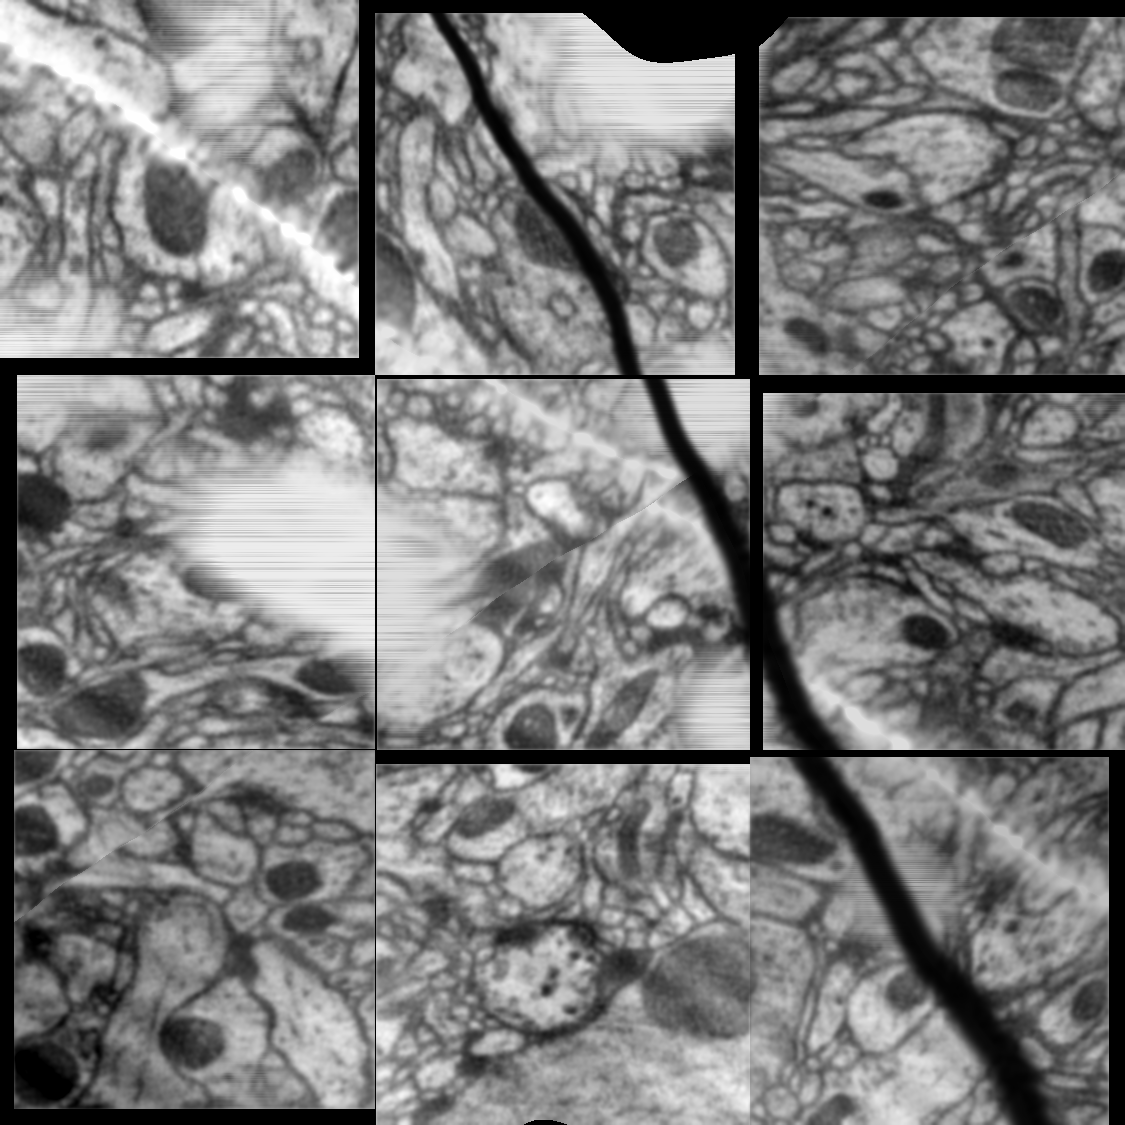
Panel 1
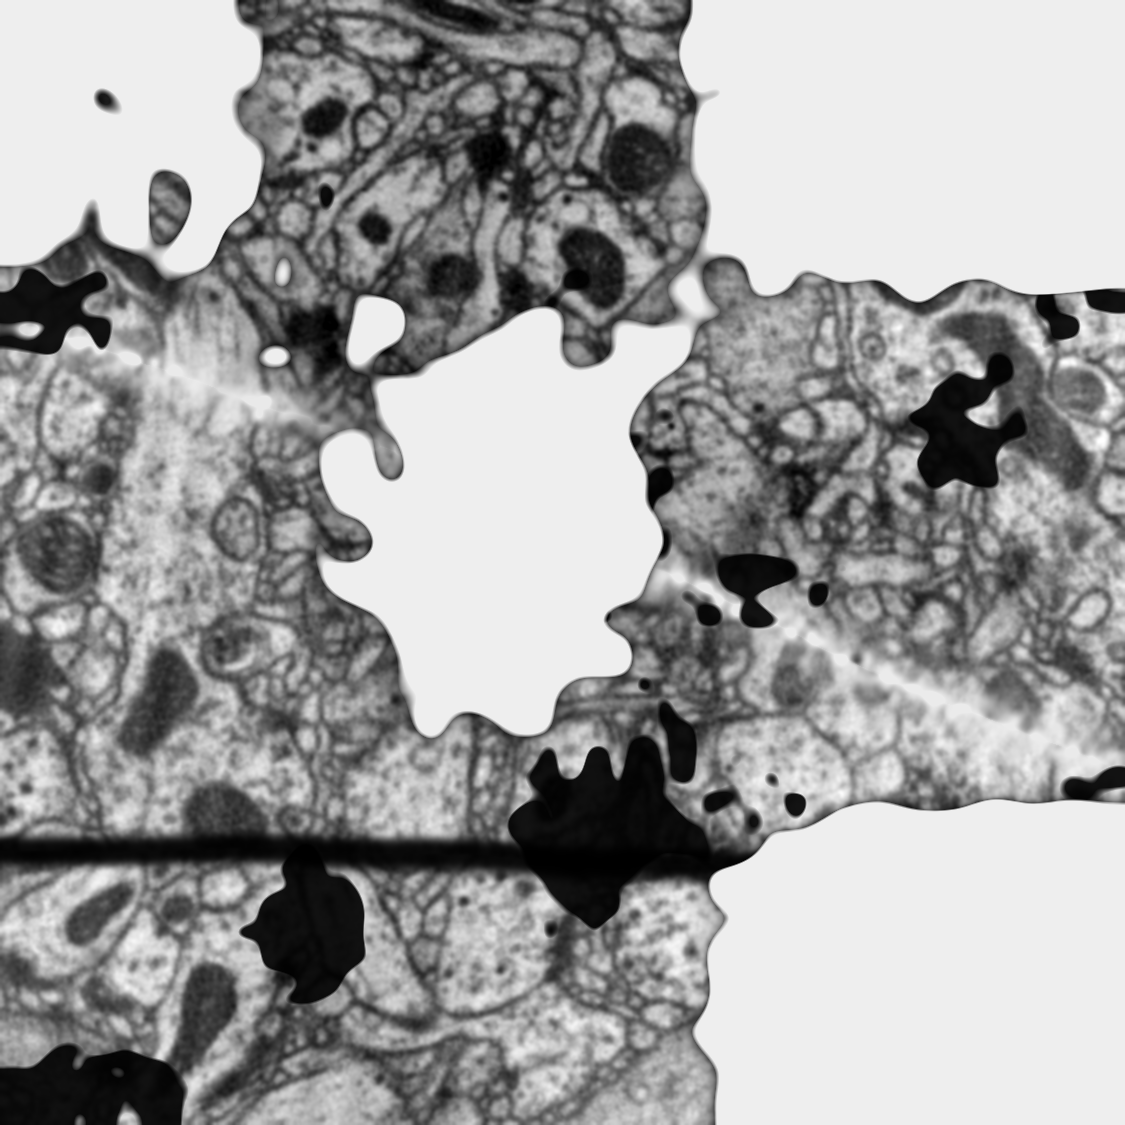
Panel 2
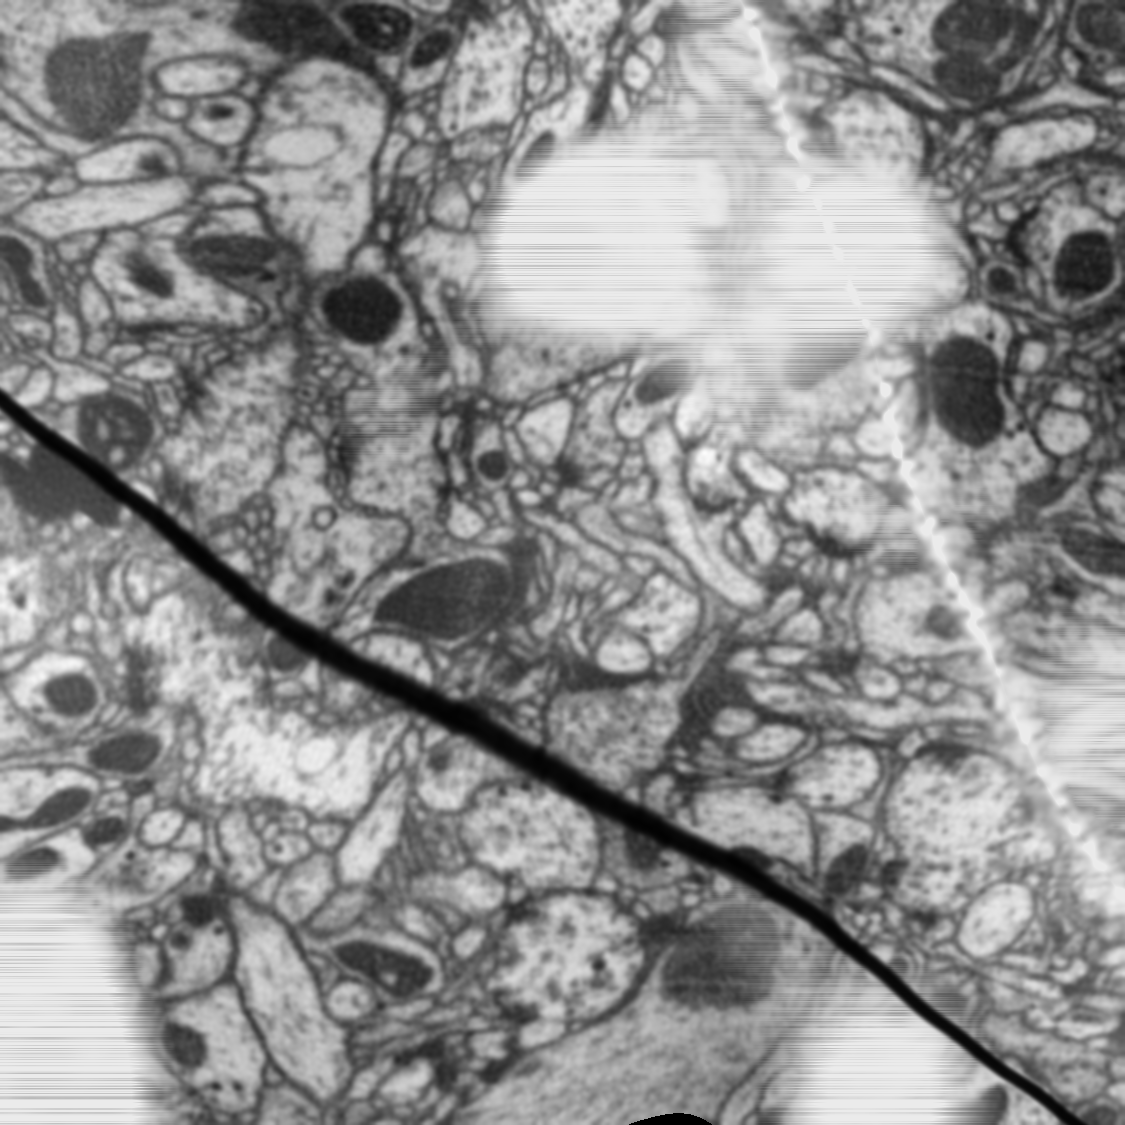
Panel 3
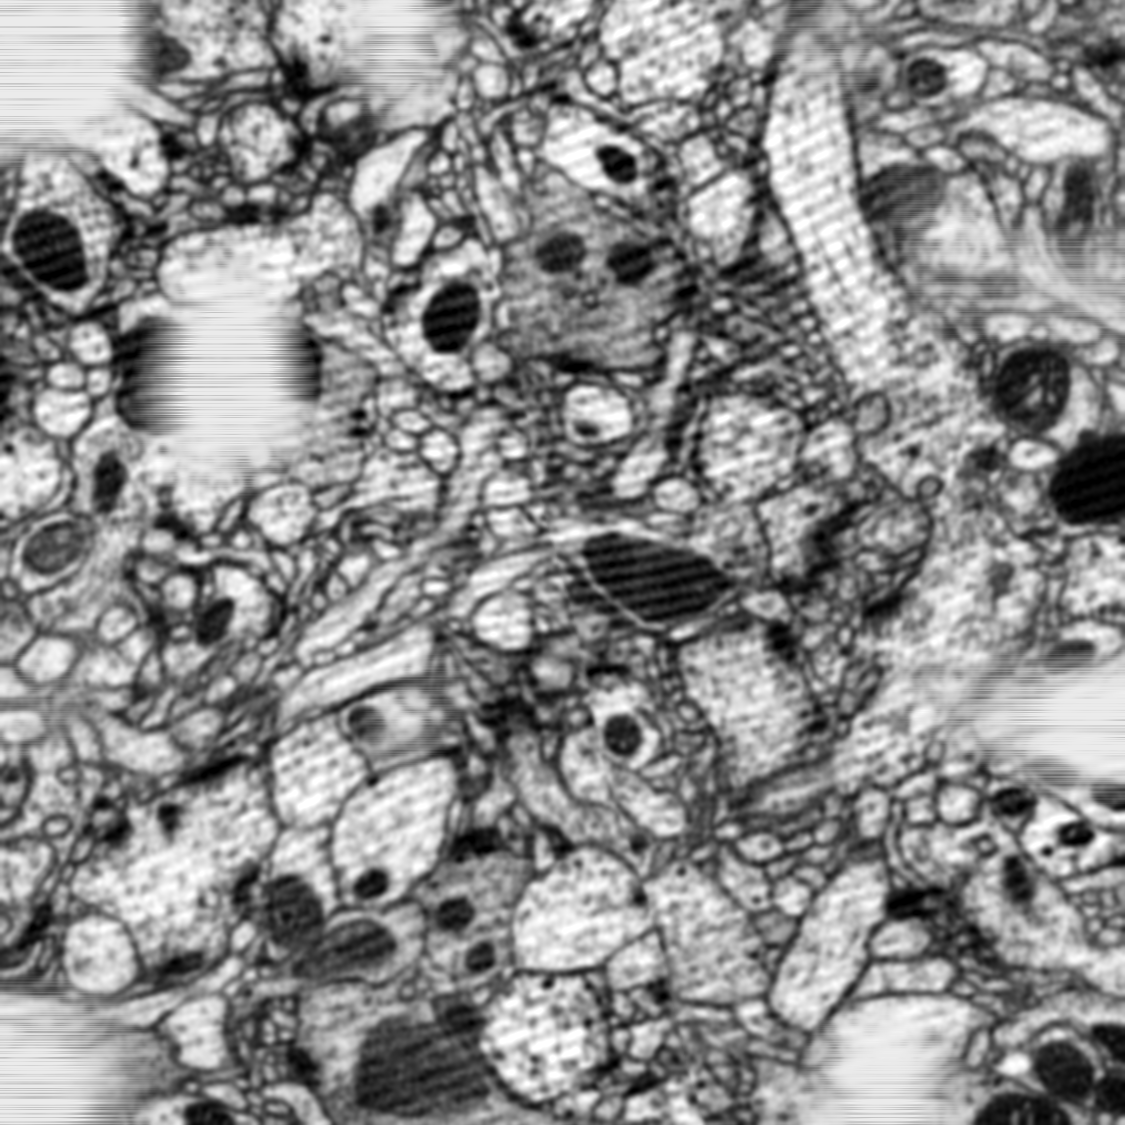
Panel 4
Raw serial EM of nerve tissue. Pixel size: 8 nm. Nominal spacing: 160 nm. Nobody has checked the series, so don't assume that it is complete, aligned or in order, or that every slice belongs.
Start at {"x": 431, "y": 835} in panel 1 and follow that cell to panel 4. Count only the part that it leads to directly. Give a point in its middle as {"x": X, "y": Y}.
{"x": 745, "y": 881}

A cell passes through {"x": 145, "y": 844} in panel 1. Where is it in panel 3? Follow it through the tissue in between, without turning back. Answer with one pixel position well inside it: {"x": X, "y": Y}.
{"x": 190, "y": 836}

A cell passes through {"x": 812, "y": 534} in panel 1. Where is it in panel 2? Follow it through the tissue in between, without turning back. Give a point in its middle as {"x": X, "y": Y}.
{"x": 839, "y": 419}

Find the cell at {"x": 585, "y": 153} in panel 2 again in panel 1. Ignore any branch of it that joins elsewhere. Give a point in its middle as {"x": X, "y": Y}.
{"x": 682, "y": 252}

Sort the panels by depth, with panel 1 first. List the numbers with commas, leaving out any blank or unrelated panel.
1, 3, 4, 2

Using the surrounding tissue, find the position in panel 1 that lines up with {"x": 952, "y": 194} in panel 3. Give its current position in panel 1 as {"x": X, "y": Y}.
{"x": 1007, "y": 195}

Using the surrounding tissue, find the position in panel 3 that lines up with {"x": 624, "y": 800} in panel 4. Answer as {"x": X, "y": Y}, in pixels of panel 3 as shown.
{"x": 477, "y": 758}

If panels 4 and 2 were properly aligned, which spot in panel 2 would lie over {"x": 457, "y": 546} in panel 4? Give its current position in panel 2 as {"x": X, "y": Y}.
{"x": 668, "y": 506}

